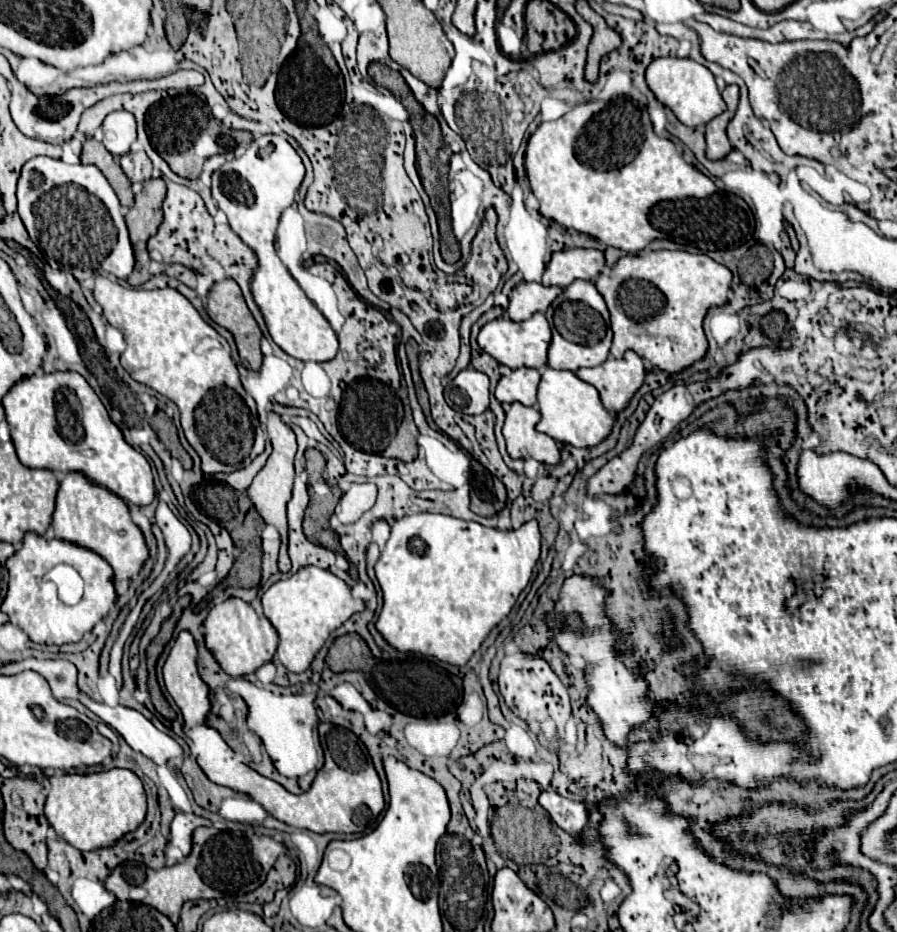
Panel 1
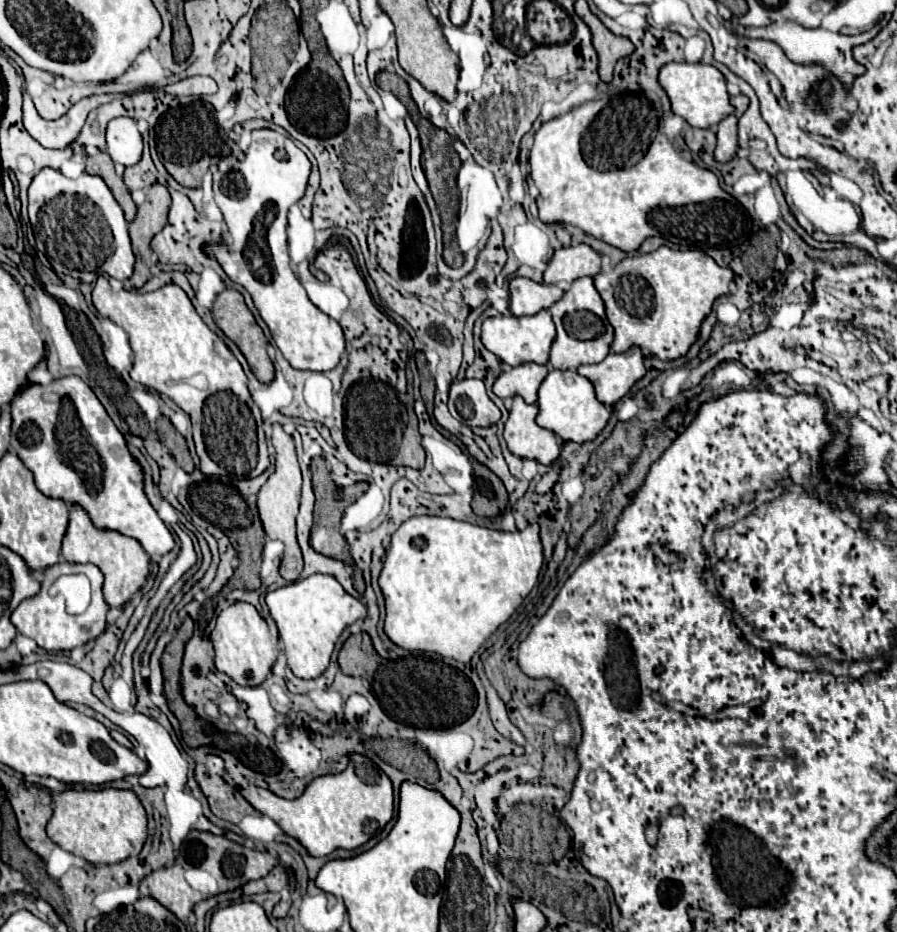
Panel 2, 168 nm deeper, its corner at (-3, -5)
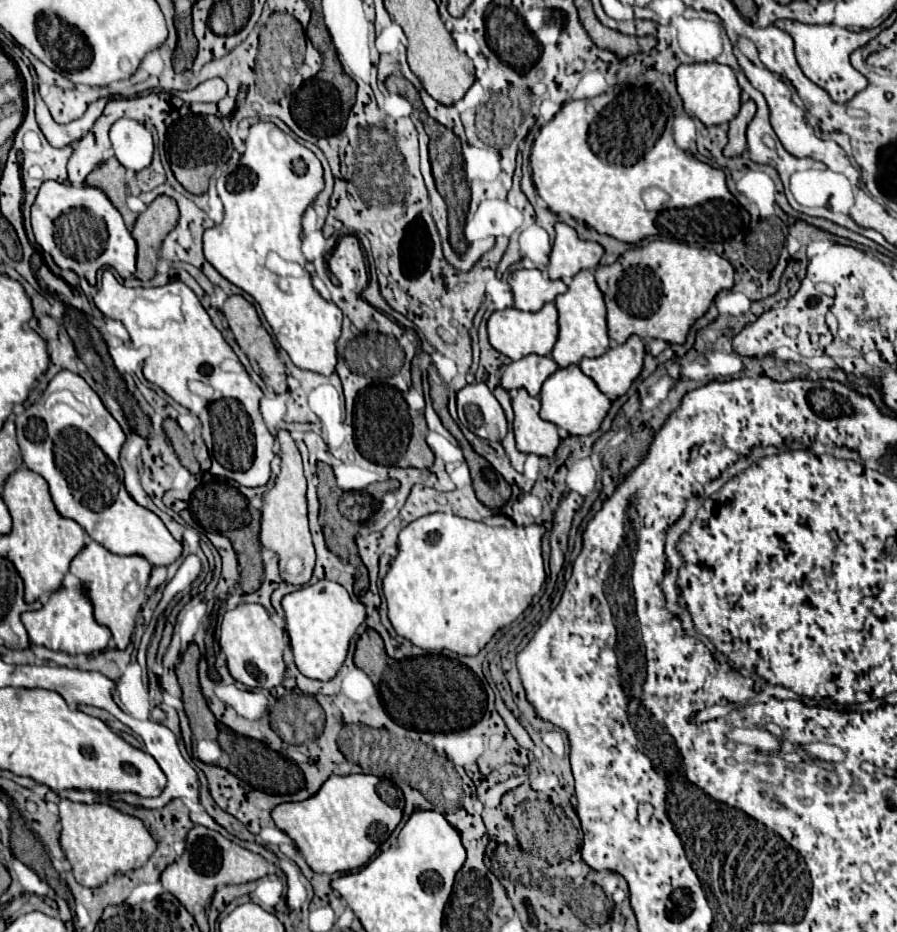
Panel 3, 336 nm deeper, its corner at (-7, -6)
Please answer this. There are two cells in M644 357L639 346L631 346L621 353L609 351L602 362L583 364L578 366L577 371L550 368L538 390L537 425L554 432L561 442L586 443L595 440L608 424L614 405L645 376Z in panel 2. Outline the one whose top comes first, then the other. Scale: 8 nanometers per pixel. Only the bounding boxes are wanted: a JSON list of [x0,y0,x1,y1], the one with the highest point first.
[[576,346,645,412],[536,368,611,442]]

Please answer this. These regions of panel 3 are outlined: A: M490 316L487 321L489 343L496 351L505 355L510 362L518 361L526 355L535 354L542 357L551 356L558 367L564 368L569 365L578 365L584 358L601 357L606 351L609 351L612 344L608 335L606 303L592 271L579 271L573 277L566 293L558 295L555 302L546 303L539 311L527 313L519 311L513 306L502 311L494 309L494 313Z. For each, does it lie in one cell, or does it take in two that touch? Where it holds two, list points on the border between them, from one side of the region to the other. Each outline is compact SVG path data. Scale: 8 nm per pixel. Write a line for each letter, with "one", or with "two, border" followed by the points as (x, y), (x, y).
A: two, border (554, 302), (554, 307), (557, 311), (557, 336), (550, 353), (551, 355)

